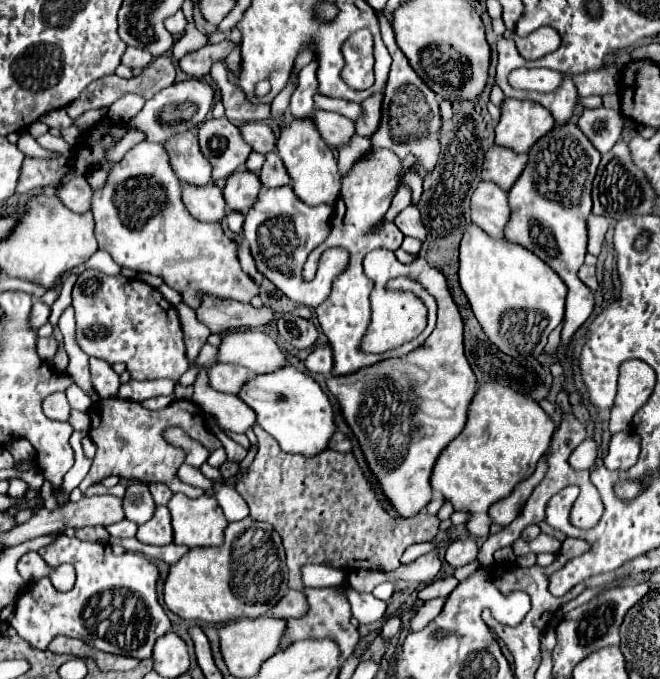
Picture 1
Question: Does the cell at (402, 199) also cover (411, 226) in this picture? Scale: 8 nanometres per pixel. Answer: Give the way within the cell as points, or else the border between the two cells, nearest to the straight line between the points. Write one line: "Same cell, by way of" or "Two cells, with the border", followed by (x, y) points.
Two cells, with the border (393, 225), (395, 218), (399, 215), (399, 212), (402, 212), (405, 208), (411, 206)

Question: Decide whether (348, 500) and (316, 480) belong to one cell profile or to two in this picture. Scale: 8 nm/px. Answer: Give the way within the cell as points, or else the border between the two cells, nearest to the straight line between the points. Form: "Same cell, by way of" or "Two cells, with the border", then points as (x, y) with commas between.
Same cell, by way of (335, 482)

